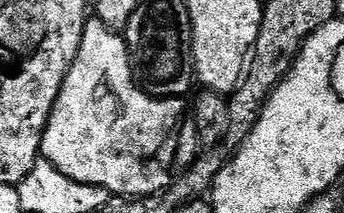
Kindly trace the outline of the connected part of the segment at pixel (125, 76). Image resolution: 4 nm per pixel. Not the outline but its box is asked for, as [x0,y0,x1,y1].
[41,17,200,197]

